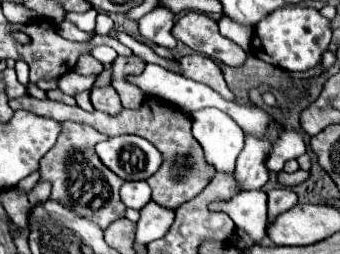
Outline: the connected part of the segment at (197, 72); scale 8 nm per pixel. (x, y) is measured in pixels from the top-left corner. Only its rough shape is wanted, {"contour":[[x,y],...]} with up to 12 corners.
{"contour":[[190,54],[172,60],[182,76],[228,98],[224,74],[210,58]]}

